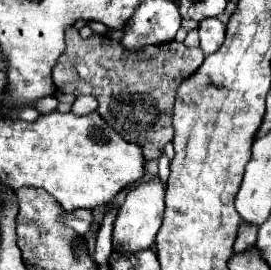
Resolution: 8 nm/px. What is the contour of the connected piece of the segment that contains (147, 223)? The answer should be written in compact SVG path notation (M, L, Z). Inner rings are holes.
M154 175L148 181L134 185L128 191L126 201L120 207L120 213L114 223L114 233L112 233L114 249L122 251L122 253L136 253L136 251L148 249L154 243L156 231L162 225L162 213L164 213L164 183L162 183L162 179L158 175Z

